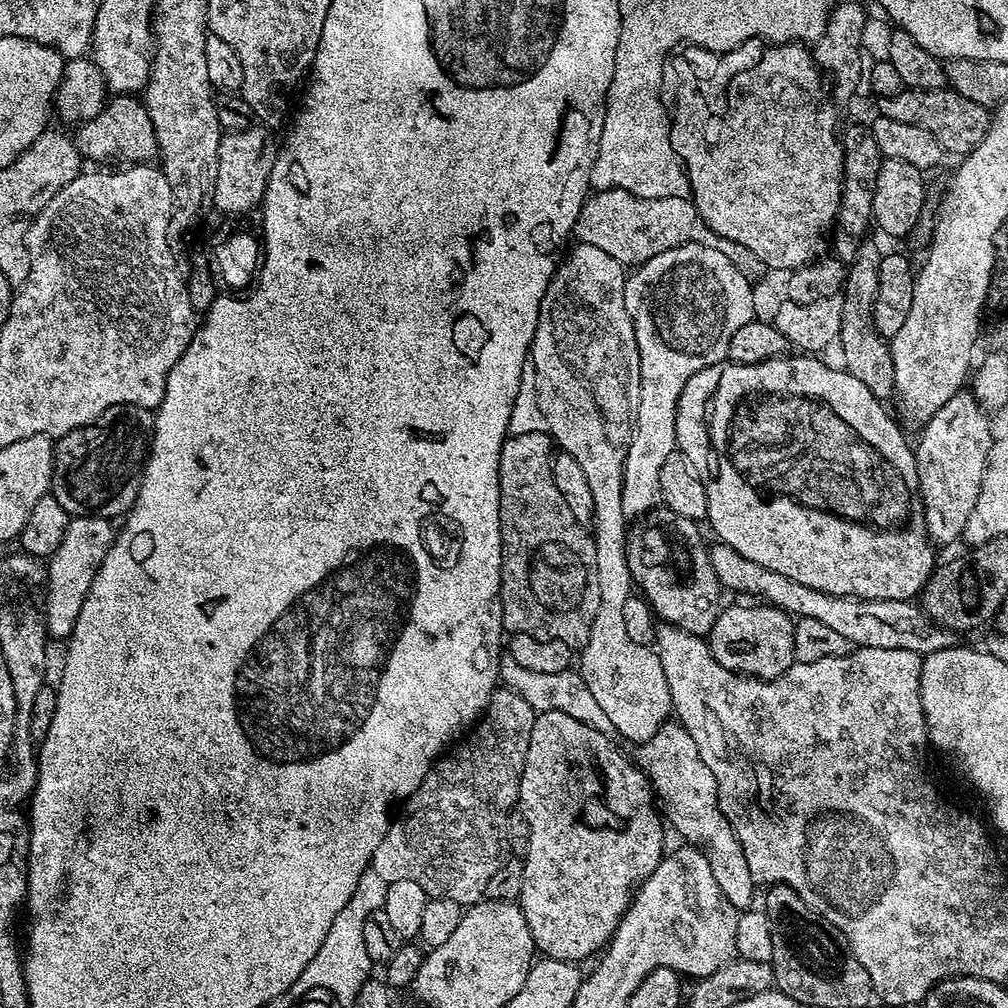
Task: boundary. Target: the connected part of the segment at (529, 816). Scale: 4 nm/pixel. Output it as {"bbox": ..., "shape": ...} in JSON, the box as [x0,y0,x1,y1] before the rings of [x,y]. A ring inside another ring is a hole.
{"bbox":[518,712,665,962],"shape":[[[541,712],[537,715],[534,726],[530,730],[530,742],[526,750],[526,762],[522,770],[520,783],[520,798],[518,801],[522,819],[528,823],[528,853],[522,858],[524,873],[522,874],[522,890],[520,891],[519,906],[524,911],[526,922],[530,926],[533,945],[540,948],[545,957],[550,960],[567,959],[581,962],[591,952],[599,953],[612,939],[612,935],[619,924],[619,918],[628,905],[626,888],[633,878],[641,879],[650,875],[665,855],[664,834],[658,827],[658,820],[654,809],[654,793],[649,785],[648,777],[636,767],[631,759],[623,760],[614,749],[608,745],[607,735],[601,734],[588,724],[572,718],[565,712]]]}

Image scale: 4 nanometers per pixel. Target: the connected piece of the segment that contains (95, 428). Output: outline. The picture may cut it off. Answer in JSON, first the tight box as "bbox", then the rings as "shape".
{"bbox":[50,404,156,518],"shape":[[[133,404],[110,406],[92,423],[70,430],[55,441],[52,450],[52,487],[50,494],[72,516],[99,514],[109,518],[123,517],[136,500],[144,477],[144,463],[152,447],[152,428],[156,424],[153,409]]]}

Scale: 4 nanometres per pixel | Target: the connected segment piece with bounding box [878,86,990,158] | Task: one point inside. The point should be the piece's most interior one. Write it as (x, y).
(959, 125)

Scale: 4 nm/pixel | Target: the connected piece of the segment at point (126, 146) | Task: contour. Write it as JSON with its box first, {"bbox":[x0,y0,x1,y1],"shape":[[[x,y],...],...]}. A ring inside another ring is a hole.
{"bbox":[74,94,158,162],"shape":[[[132,94],[113,95],[96,117],[90,118],[75,129],[74,139],[85,161],[112,160],[115,156],[125,156],[128,162],[148,162],[158,152],[150,114],[143,99]]]}

